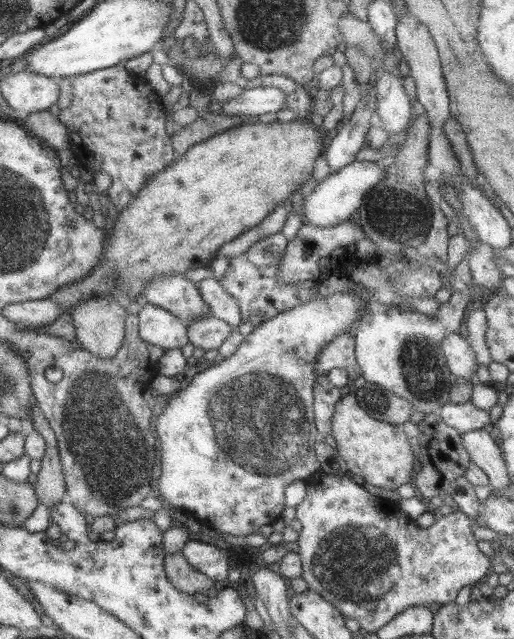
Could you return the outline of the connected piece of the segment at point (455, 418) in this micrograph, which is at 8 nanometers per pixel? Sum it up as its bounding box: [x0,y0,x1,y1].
[438,401,490,433]

